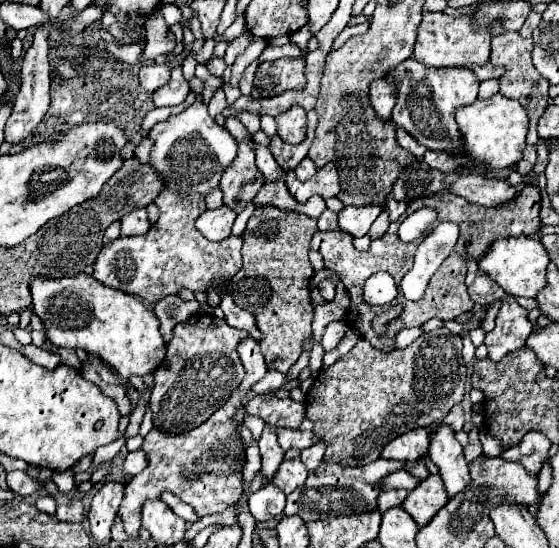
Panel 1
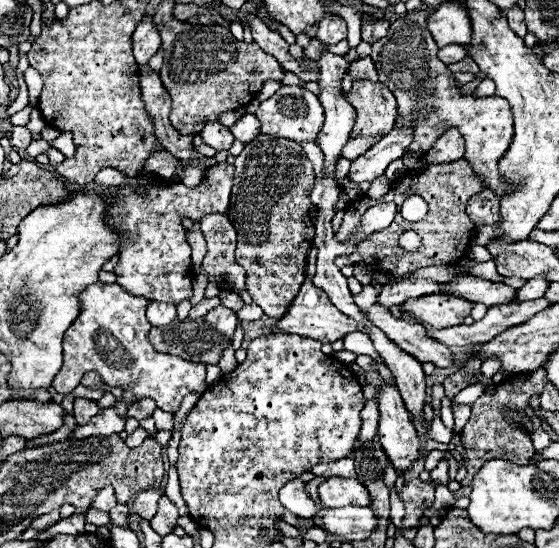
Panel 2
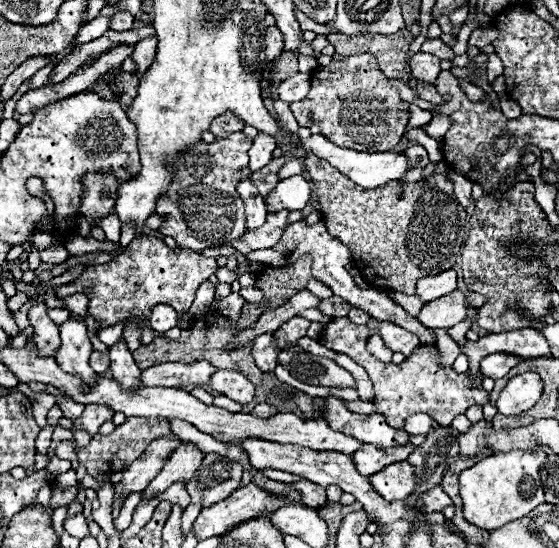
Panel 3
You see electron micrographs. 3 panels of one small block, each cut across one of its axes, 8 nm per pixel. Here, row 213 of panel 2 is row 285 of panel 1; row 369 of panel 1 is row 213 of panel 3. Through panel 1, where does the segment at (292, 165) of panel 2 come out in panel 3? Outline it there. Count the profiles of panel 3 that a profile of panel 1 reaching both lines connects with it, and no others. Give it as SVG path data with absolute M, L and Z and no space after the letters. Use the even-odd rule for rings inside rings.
M288 210L268 214L264 226L260 226L256 232L248 232L244 236L244 240L240 240L240 244L232 244L232 246L236 250L240 250L242 254L248 254L248 252L260 250L260 248L268 248L280 240L286 226L288 226Z

